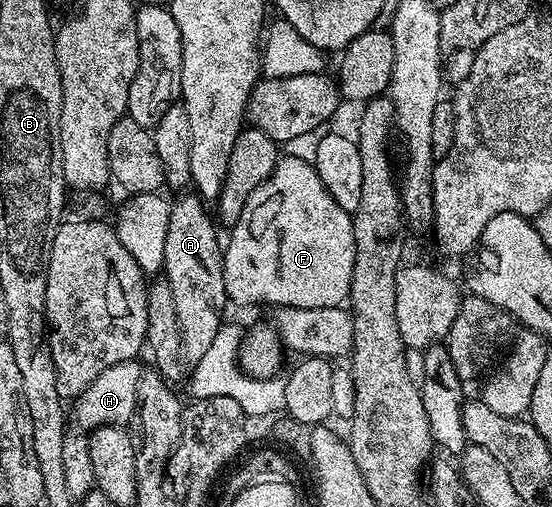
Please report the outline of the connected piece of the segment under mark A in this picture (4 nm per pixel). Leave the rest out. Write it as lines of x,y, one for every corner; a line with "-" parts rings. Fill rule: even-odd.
194,193
179,195
182,196
170,204
163,268
164,277
168,285
172,285
172,297
176,301
182,357
187,364
193,365
200,361
200,357
204,357
204,352
211,347
224,322
222,306
228,303
222,276
224,247
220,239
218,243
219,228
211,212
210,215
206,212
207,204

